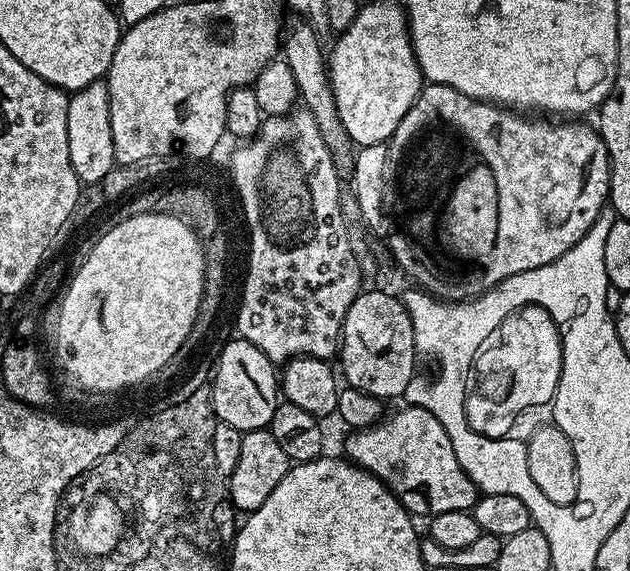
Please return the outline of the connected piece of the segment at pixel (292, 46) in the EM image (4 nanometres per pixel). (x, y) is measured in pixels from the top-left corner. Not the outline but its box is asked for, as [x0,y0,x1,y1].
[283,25,355,170]

